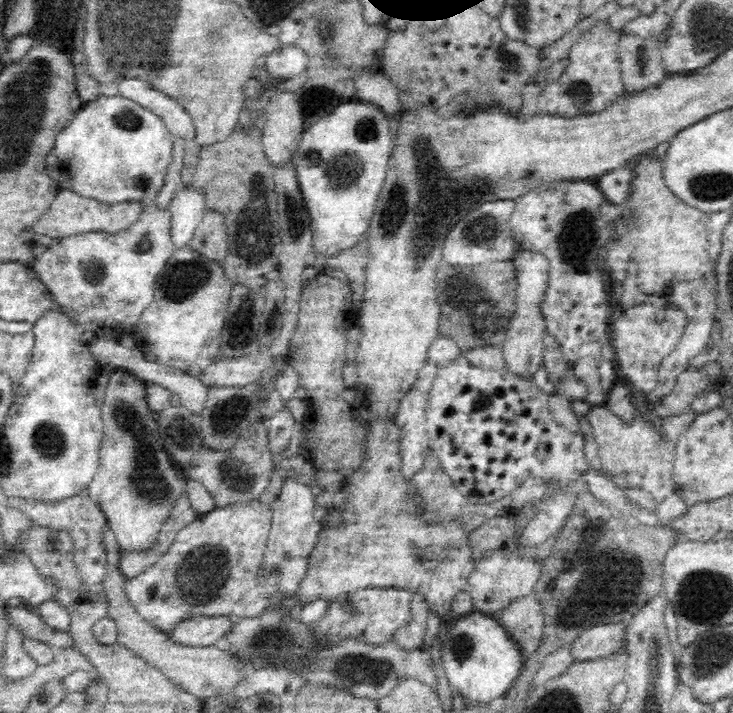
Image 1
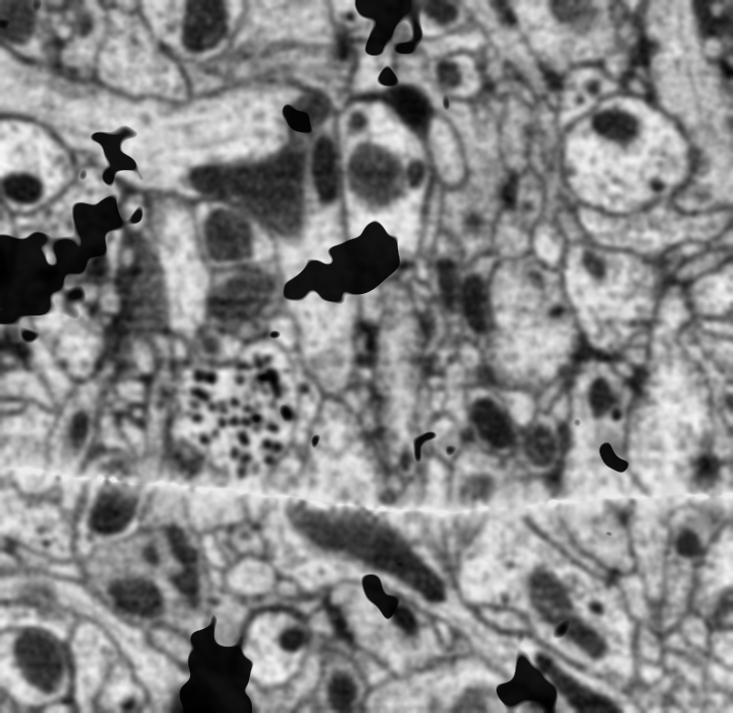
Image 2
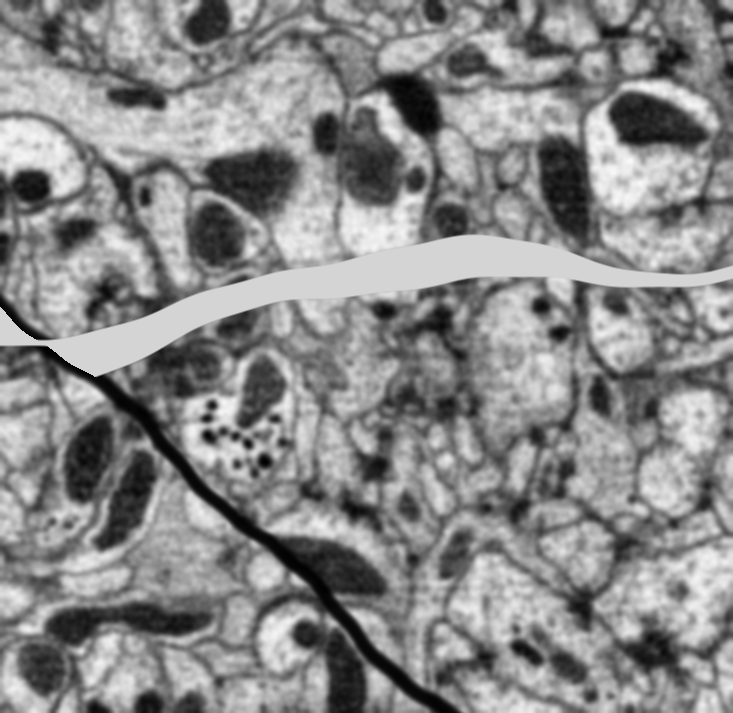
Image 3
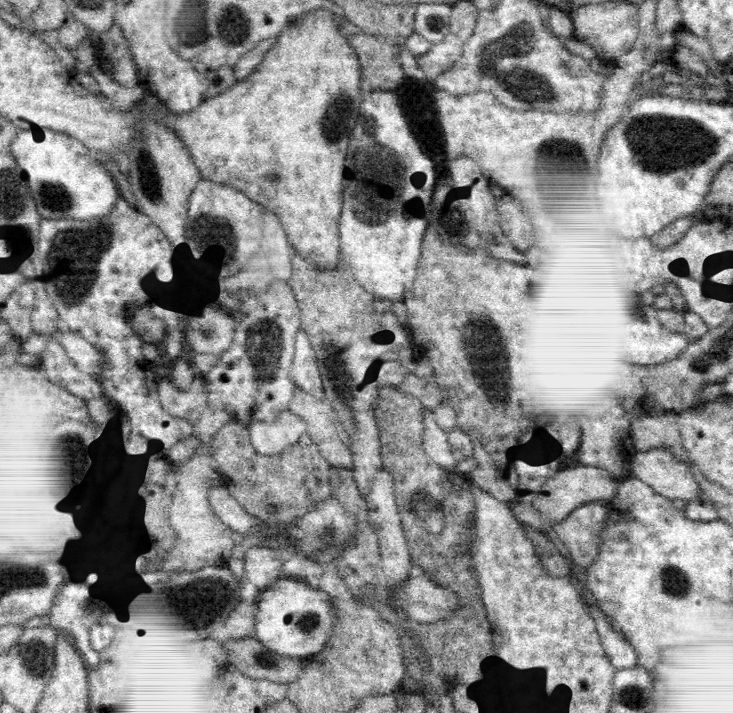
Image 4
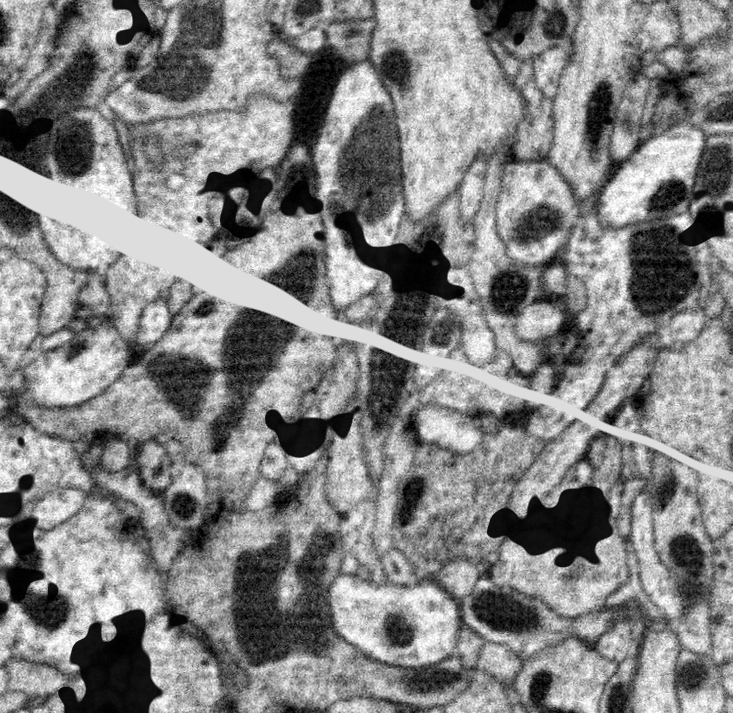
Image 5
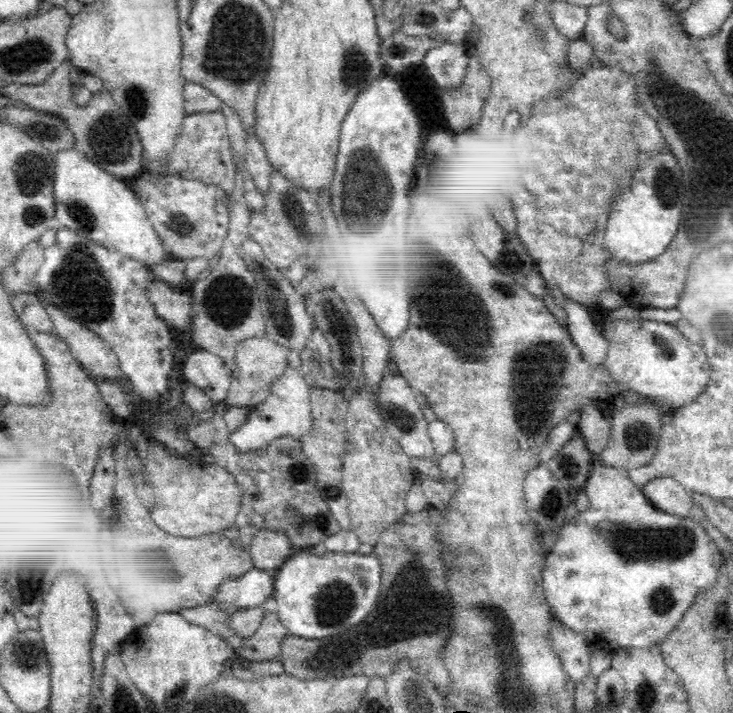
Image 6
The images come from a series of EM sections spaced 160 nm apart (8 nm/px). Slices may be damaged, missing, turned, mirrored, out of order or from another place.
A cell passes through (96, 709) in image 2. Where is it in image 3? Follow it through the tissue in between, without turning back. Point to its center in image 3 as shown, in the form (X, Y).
(90, 671)

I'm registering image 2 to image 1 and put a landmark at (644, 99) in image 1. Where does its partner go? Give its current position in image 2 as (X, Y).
(79, 99)

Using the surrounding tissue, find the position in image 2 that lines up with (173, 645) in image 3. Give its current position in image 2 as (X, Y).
(173, 640)

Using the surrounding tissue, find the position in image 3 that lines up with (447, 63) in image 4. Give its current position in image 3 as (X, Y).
(443, 55)

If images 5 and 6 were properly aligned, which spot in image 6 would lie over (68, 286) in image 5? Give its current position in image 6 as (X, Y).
(655, 264)

